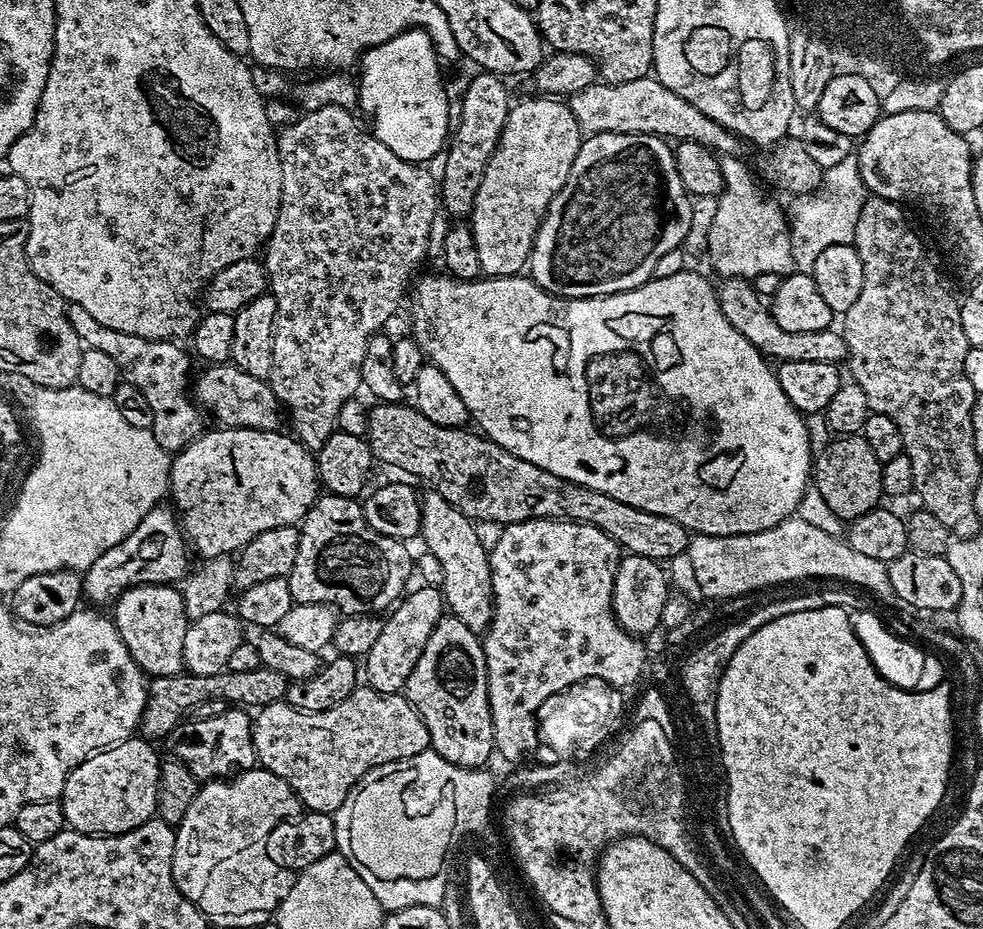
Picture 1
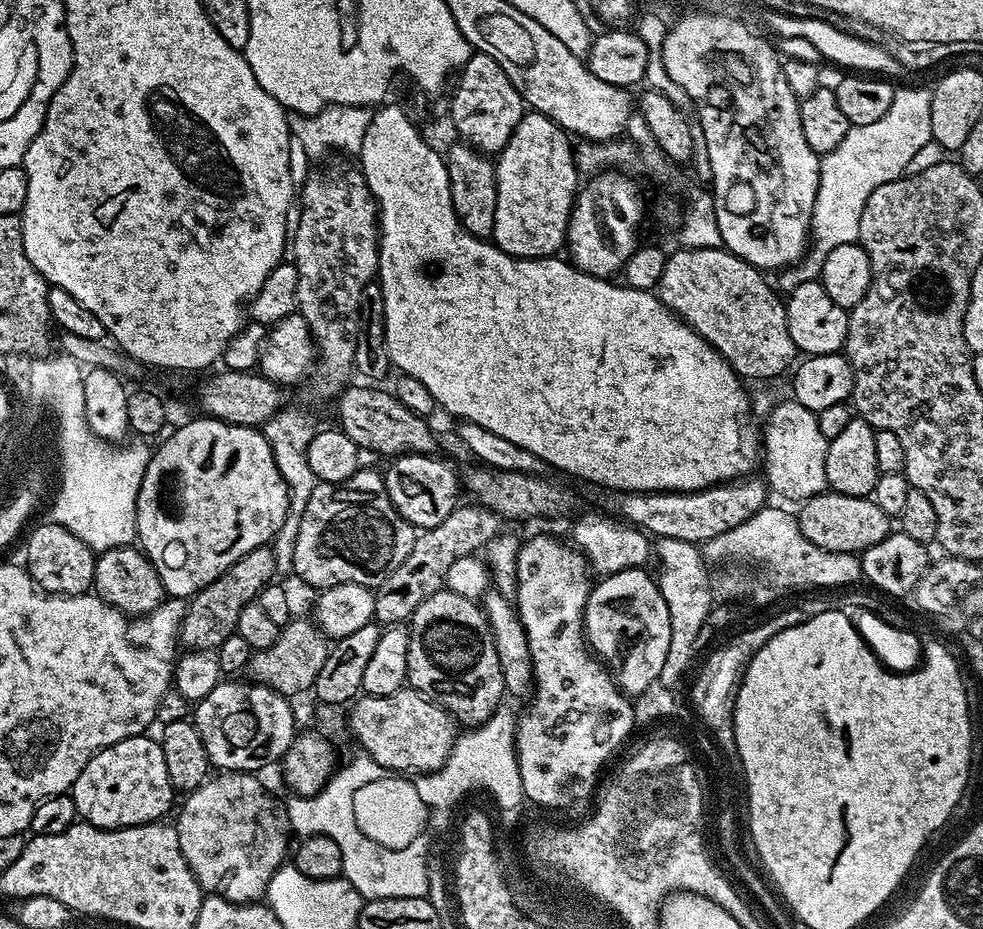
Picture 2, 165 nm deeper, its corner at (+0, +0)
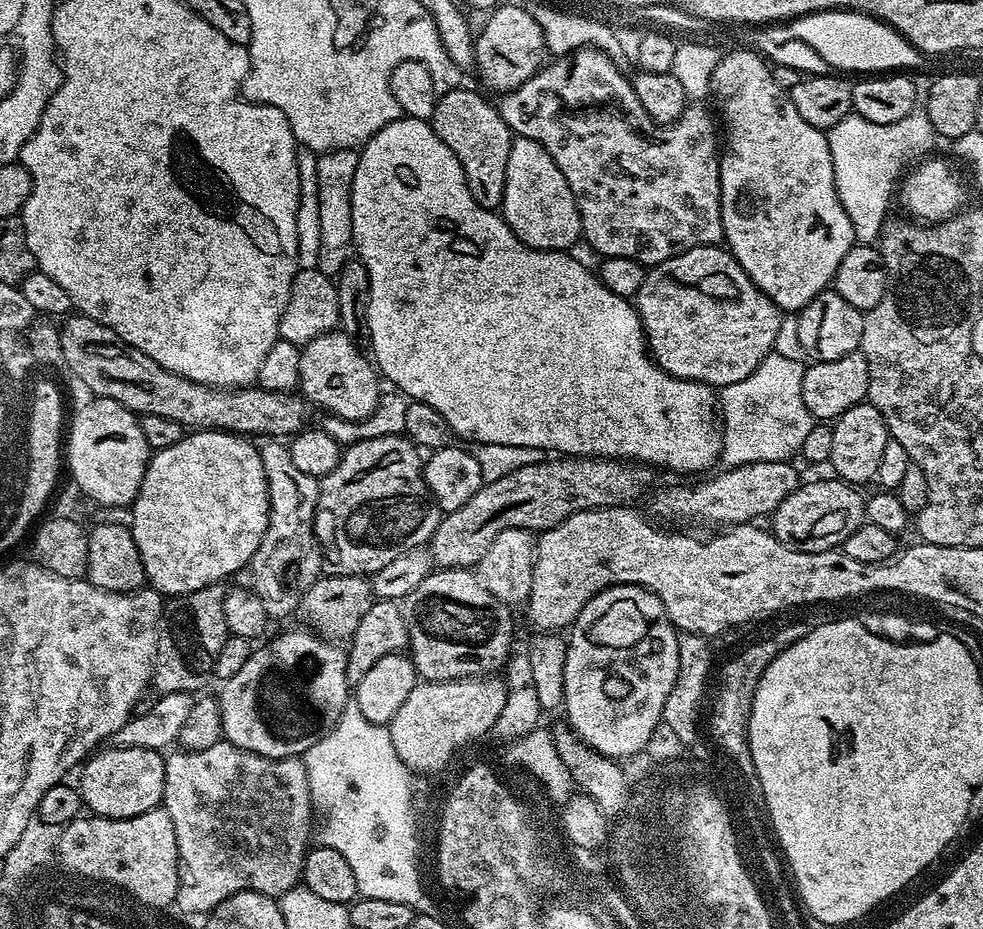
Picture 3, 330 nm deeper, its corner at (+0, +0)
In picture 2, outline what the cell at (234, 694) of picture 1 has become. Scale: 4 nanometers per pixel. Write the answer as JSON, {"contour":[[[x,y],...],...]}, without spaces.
{"contour":[[[293,618],[283,625],[276,633],[274,646],[253,651],[248,658],[247,675],[255,683],[273,688],[281,696],[295,698],[299,692],[304,692],[316,683],[318,670],[322,662],[326,662],[330,644],[323,632],[316,627],[311,619],[299,620]]]}

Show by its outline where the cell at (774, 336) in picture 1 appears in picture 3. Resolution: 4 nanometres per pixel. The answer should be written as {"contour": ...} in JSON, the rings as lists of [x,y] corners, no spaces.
{"contour":[[[707,244],[691,248],[666,262],[651,265],[645,271],[642,290],[634,297],[634,307],[644,328],[644,338],[656,365],[666,374],[683,380],[708,384],[714,390],[750,378],[765,358],[772,355],[780,336],[782,313],[742,270],[742,266],[724,246]]]}

